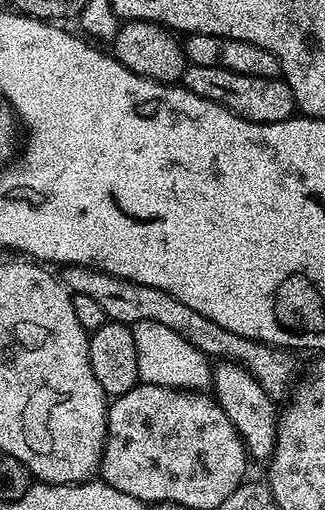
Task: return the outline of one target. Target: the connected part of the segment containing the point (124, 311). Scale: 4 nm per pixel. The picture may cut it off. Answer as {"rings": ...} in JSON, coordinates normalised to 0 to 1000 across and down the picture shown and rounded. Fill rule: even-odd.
{"rings":[[[234,520],[191,522],[182,545],[225,578],[286,584],[317,604],[326,627],[400,637],[428,629],[514,637],[514,645],[551,653],[563,669],[575,669],[603,688],[622,688],[637,700],[674,696],[668,700],[677,706],[714,708],[742,720],[757,720],[843,786],[874,784],[898,769],[920,741],[920,725],[914,727],[914,712],[902,706],[898,686],[843,680],[837,673],[806,673],[800,665],[763,665],[735,653],[711,653],[686,645],[686,637],[649,629],[649,622],[625,622],[625,614],[600,614],[588,598],[563,598],[563,590],[551,590],[526,575],[502,567],[477,567],[477,559],[409,555],[400,547],[372,547],[326,531],[302,531],[292,524]]]}

